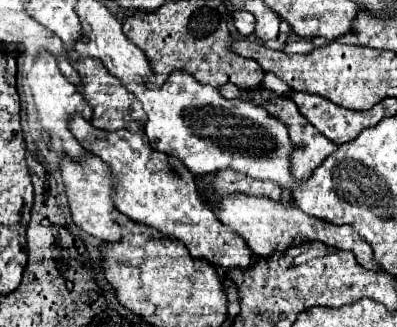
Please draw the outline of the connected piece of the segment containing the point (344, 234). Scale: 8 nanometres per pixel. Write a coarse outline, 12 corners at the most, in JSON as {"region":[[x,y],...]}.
{"region":[[226,197],[216,217],[258,257],[304,241],[352,251],[380,271],[348,225],[266,197]]}

